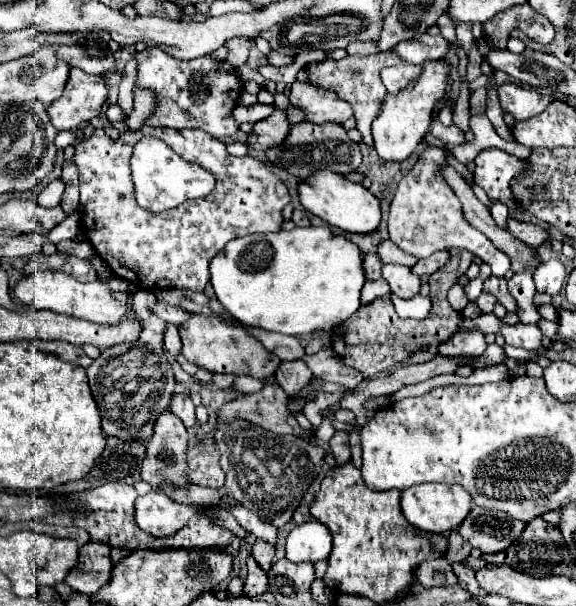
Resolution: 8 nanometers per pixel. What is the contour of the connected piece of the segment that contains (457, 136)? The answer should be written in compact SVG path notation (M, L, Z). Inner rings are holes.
M434 116L432 118L432 124L430 124L430 134L444 140L446 142L446 148L454 148L458 144L464 142L464 136L462 136L462 130L458 126L442 126L442 122Z

